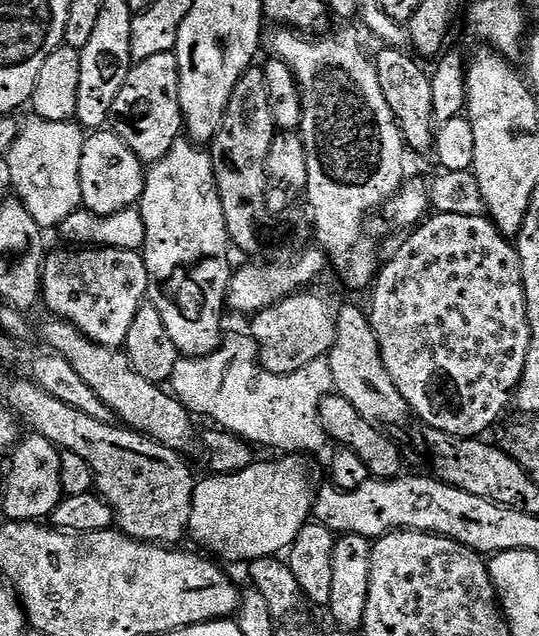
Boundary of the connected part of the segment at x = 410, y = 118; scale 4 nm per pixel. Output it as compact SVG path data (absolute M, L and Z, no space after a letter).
M381 47L377 57L375 53L379 87L383 90L383 99L387 99L387 107L391 107L395 115L406 146L410 150L432 150L435 145L433 78L428 72L425 74L424 67L411 54L405 52L409 51L401 47Z

